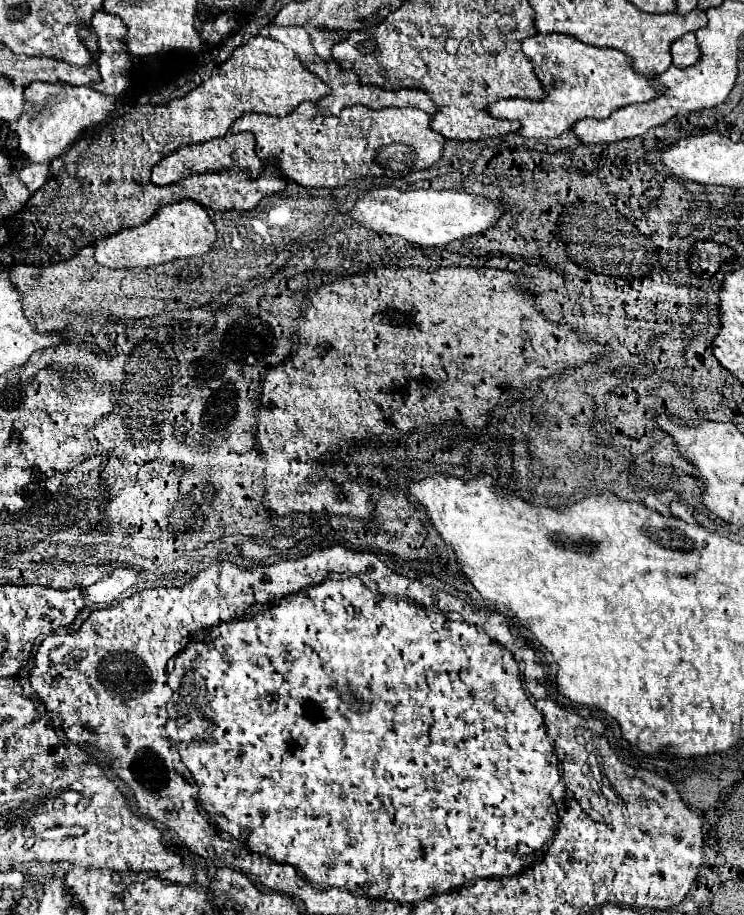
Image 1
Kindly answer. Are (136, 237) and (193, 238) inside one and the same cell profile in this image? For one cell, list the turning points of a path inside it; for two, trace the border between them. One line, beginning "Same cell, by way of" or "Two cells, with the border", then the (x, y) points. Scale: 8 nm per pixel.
Same cell, by way of (165, 235)

